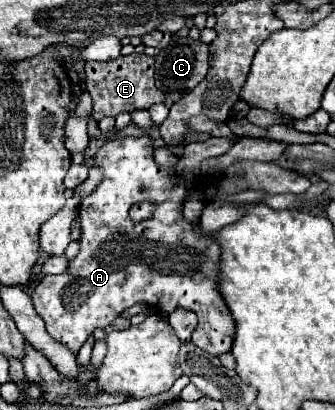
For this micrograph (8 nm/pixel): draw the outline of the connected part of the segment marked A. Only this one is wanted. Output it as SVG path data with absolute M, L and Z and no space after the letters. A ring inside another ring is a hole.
M147 135L139 139L115 137L107 141L97 149L93 167L101 167L103 179L95 187L95 191L81 201L79 255L69 263L69 271L61 275L45 275L31 293L35 311L47 325L47 333L55 341L63 343L71 353L77 353L95 329L105 329L127 307L145 303L165 315L171 315L175 309L195 311L199 323L193 331L193 343L211 355L229 351L233 341L233 319L217 291L217 265L221 249L217 243L213 243L213 235L201 237L199 229L191 227L191 223L183 219L181 205L187 199L183 181L177 175L169 175L165 169L157 167L157 163L153 161L151 139ZM145 199L157 205L155 215L147 221L131 223L129 207Z

